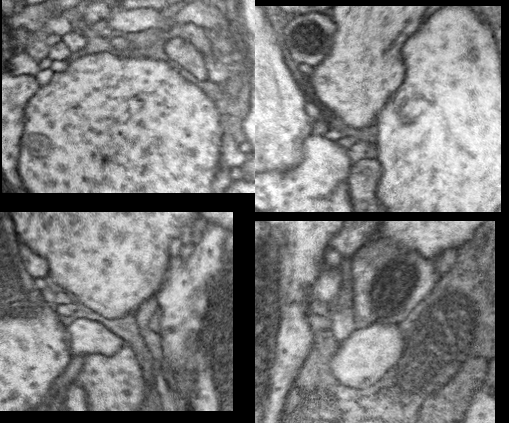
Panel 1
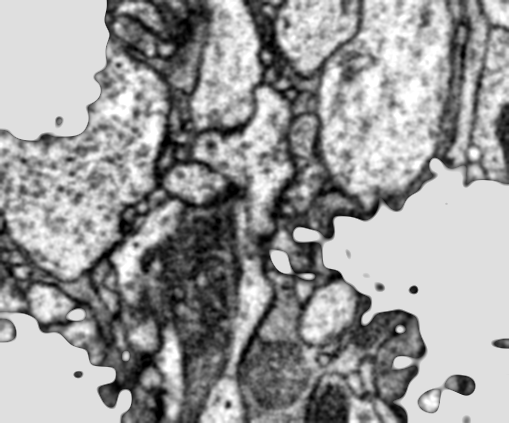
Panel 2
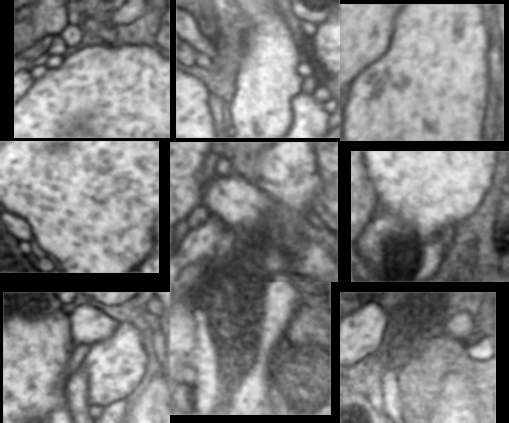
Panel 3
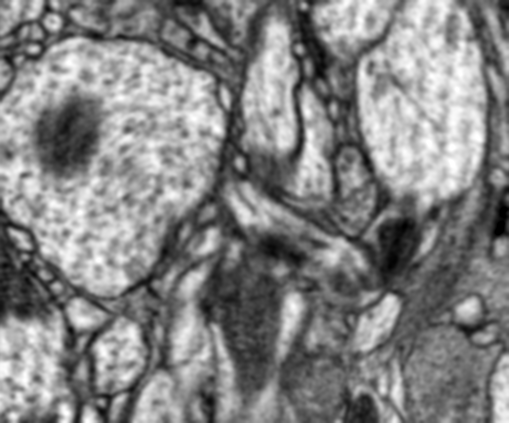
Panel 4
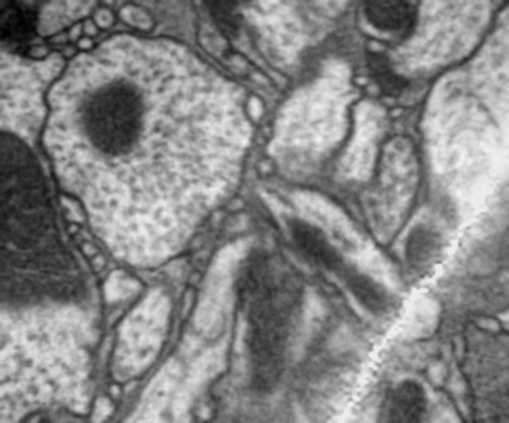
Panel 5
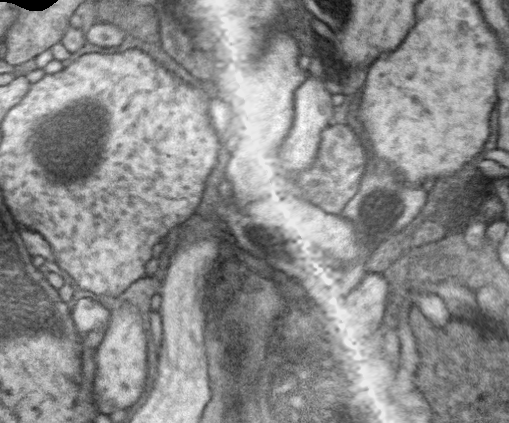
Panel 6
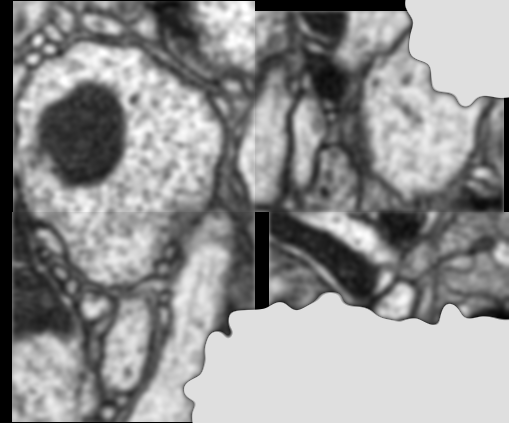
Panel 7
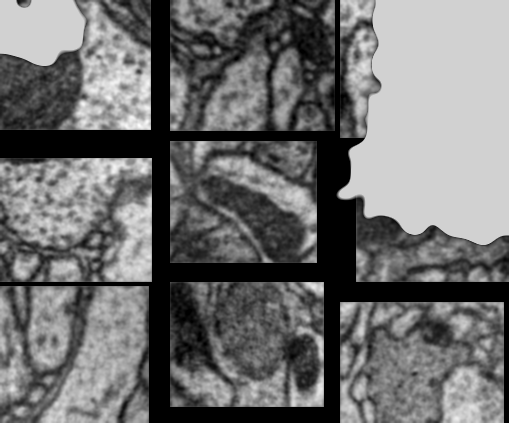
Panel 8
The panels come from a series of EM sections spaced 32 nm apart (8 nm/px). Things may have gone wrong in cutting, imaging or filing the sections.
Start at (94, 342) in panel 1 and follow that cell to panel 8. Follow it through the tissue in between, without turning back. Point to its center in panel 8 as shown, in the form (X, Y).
(24, 266)

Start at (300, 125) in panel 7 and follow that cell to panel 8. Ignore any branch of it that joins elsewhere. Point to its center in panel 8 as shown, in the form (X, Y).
(288, 83)

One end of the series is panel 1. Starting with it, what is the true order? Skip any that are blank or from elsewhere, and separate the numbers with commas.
1, 2, 3, 4, 5, 6, 7, 8

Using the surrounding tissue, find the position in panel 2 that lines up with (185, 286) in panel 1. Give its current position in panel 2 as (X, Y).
(137, 247)

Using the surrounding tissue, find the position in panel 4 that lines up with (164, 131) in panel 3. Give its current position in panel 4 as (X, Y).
(164, 119)

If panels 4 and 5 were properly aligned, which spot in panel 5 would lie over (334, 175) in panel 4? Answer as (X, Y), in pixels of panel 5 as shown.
(379, 159)

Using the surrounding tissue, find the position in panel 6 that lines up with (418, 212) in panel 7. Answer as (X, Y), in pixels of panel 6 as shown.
(398, 204)

